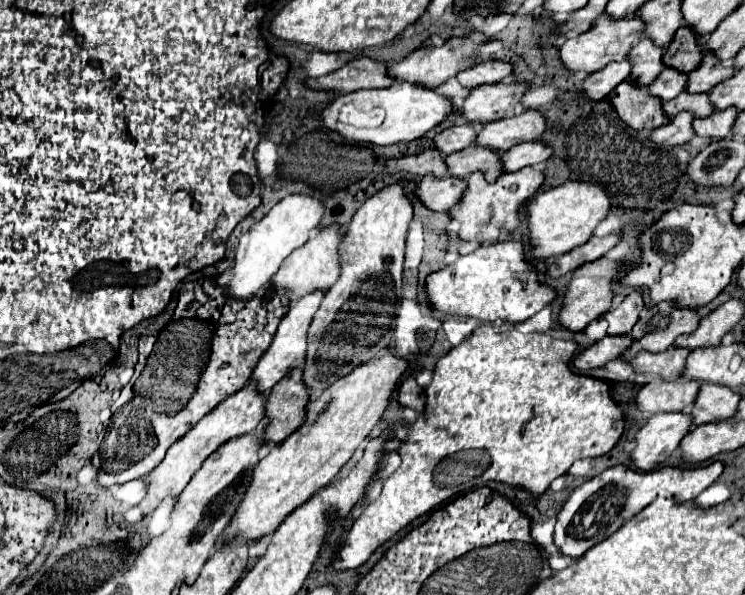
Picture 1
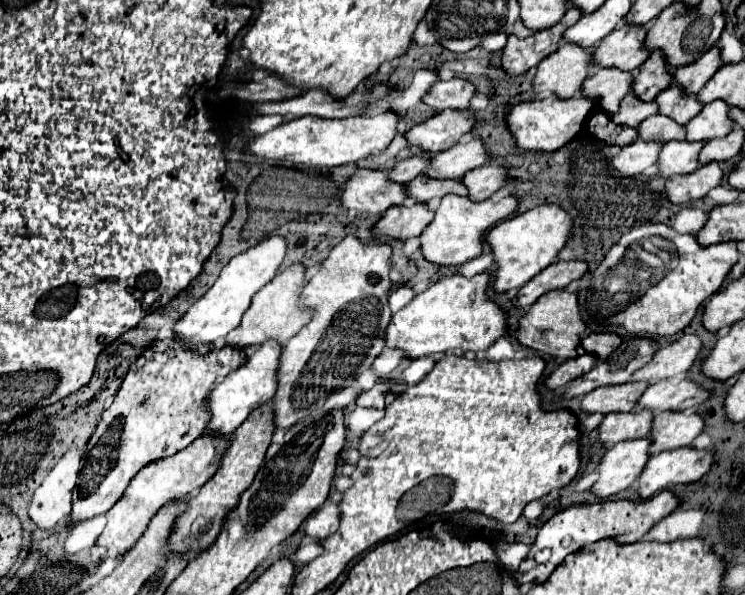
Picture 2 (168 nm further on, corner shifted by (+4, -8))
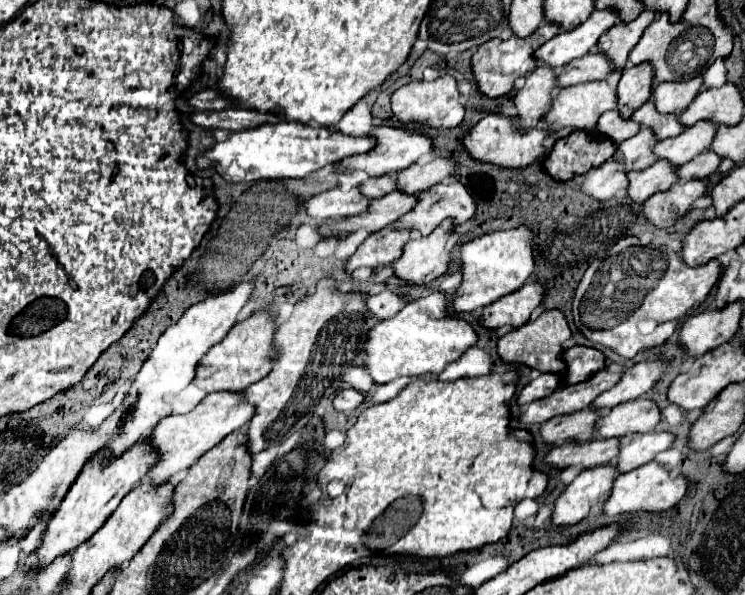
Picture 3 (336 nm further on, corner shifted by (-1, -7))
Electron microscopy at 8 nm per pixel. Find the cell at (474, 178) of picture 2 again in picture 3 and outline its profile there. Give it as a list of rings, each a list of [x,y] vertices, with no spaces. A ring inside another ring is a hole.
[[[460,180],[436,184],[434,188],[420,192],[418,198],[420,202],[398,222],[398,228],[410,228],[420,234],[430,234],[448,216],[456,220],[456,226],[462,226],[476,212],[474,196],[466,192],[466,186]]]

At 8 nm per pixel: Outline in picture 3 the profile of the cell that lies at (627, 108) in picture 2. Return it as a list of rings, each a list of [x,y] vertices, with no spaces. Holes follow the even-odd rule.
[[[608,110],[608,112],[604,112],[604,116],[598,120],[596,130],[602,132],[604,136],[608,136],[612,142],[618,144],[618,142],[624,142],[626,138],[634,136],[634,134],[640,130],[640,124],[634,124],[630,118],[624,120],[618,110]]]

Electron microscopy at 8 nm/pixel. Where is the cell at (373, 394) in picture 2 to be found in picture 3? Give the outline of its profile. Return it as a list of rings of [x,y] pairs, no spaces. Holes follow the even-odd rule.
[[[348,388],[348,390],[342,390],[336,398],[334,398],[334,408],[338,412],[344,412],[344,414],[350,414],[354,412],[360,404],[364,402],[364,394],[354,390],[354,388]]]

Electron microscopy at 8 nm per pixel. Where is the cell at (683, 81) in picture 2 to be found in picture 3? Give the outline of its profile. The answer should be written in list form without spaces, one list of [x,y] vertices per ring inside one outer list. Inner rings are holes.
[[[702,74],[678,82],[660,82],[652,92],[652,100],[658,112],[680,114],[680,110],[684,110],[698,96],[702,84]]]

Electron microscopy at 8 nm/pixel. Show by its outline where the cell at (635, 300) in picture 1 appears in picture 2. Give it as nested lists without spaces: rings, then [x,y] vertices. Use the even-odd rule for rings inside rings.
[[[593,333],[581,341],[583,351],[589,355],[595,355],[597,359],[609,357],[617,349],[617,345],[621,345],[621,337],[617,337],[613,333],[599,333],[599,335]]]

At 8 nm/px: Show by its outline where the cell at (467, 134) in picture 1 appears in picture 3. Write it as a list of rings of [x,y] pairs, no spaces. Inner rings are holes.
[[[394,174],[368,178],[360,188],[362,188],[362,194],[368,196],[368,198],[382,198],[382,196],[386,196],[388,192],[394,190]]]

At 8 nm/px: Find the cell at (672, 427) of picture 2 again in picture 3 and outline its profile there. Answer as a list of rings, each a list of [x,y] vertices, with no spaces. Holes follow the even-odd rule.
[[[648,432],[648,434],[630,434],[622,438],[620,454],[616,458],[618,472],[628,472],[638,466],[654,460],[658,452],[668,450],[674,444],[676,436],[672,432]]]

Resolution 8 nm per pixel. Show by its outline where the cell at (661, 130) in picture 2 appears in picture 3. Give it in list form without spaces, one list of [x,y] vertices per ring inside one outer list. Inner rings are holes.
[[[642,128],[636,136],[618,144],[616,156],[626,160],[626,170],[644,170],[658,160],[658,156],[654,156],[656,142],[654,132],[650,132],[650,128]]]

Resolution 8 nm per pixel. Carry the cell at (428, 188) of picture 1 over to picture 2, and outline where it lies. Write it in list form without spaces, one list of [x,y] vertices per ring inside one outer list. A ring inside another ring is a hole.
[[[413,205],[413,207],[393,207],[389,209],[373,227],[373,235],[377,239],[389,237],[407,241],[423,233],[423,229],[433,221],[433,211],[427,205]]]

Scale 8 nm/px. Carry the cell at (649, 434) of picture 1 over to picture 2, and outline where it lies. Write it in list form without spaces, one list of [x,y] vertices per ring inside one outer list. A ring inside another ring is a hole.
[[[649,439],[623,441],[621,445],[613,445],[599,461],[599,479],[591,485],[591,493],[599,499],[617,495],[619,491],[633,485],[645,461],[649,461]]]

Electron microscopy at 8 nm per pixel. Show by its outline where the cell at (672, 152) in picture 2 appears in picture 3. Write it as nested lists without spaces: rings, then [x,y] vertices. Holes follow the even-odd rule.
[[[658,160],[650,168],[630,172],[630,188],[628,194],[634,202],[644,202],[652,194],[662,192],[678,182],[678,168],[674,164],[666,164],[666,160]]]

